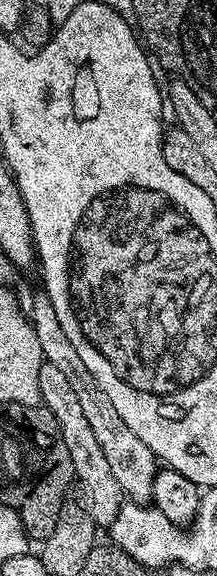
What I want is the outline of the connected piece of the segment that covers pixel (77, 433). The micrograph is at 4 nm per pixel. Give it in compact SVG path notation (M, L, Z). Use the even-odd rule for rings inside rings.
M44 362L39 375L39 394L42 403L55 415L57 422L63 431L63 441L67 444L69 454L73 458L73 466L78 483L83 483L95 497L88 502L86 511L96 526L109 526L117 518L119 508L125 503L125 495L121 486L117 484L113 473L109 470L109 464L105 460L101 446L93 436L88 419L81 410L81 402L78 401L76 391L69 386L64 372L57 367Z

